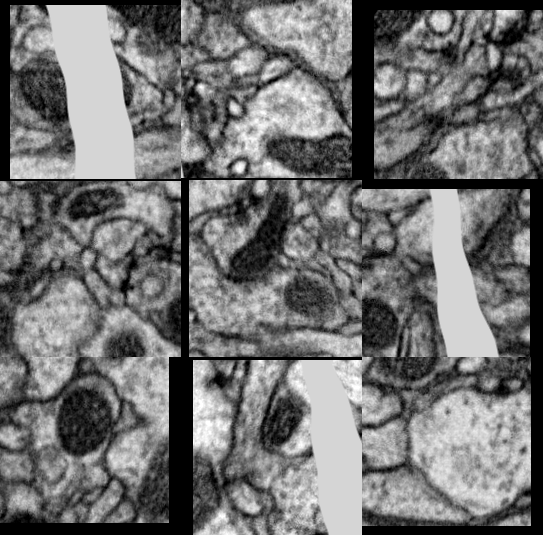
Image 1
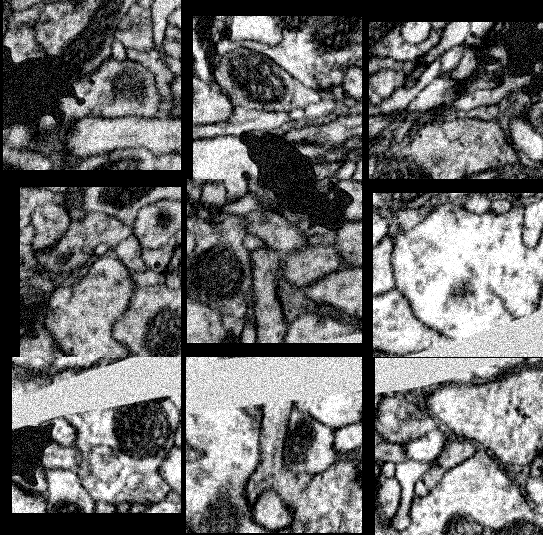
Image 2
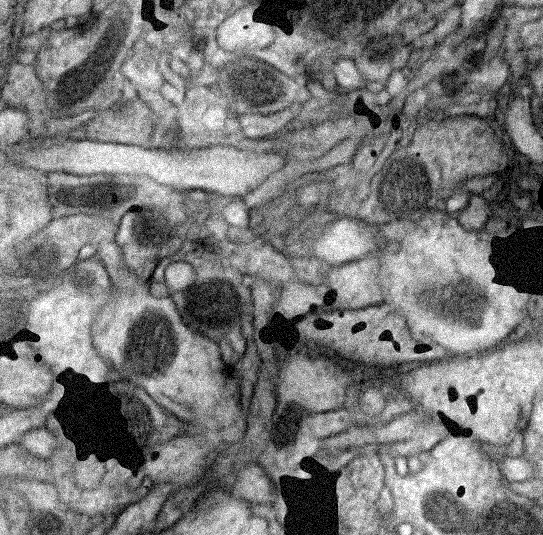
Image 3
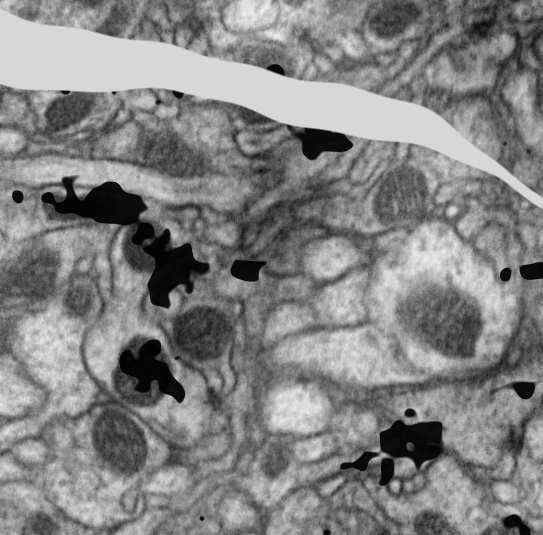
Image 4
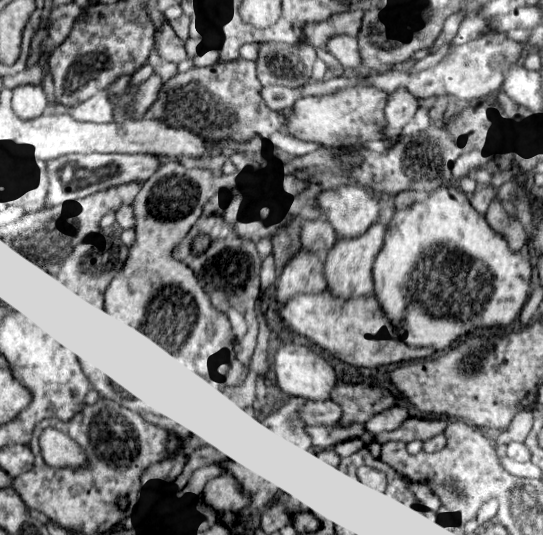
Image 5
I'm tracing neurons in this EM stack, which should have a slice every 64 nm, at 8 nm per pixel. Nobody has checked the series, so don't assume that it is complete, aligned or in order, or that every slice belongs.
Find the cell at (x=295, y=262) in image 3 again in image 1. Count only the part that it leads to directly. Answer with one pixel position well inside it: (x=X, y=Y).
(x=516, y=279)

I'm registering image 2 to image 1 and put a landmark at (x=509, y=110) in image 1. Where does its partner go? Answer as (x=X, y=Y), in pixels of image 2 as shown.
(x=488, y=107)

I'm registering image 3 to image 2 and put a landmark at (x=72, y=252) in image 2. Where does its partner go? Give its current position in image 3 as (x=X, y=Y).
(x=55, y=255)

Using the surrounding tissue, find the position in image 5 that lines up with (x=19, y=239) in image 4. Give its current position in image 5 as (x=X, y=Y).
(x=35, y=211)

